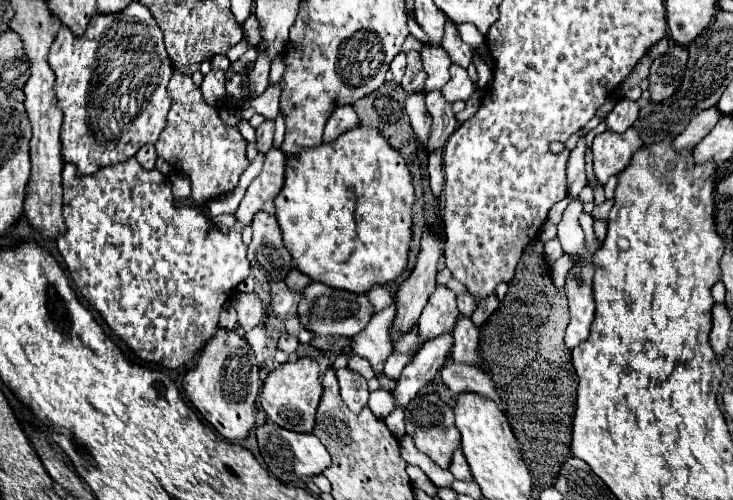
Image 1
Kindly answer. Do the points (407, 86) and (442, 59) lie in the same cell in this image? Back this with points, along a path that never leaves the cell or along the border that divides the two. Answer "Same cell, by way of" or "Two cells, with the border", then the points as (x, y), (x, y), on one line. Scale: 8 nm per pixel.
Two cells, with the border (420, 52), (424, 70), (427, 72), (427, 80), (425, 81), (425, 93)

